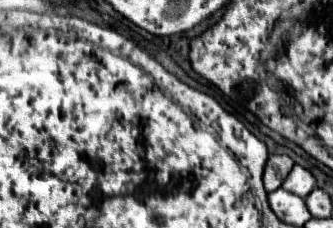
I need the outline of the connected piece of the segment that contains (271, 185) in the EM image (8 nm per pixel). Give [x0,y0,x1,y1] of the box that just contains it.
[264,155,294,193]

